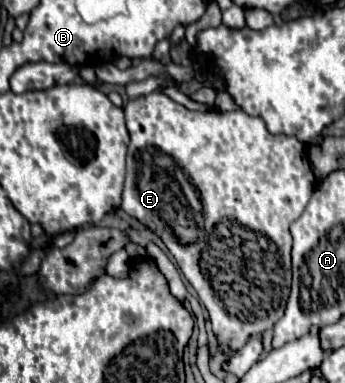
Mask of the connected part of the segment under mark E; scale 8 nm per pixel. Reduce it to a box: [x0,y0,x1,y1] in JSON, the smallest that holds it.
[122,90,316,354]

